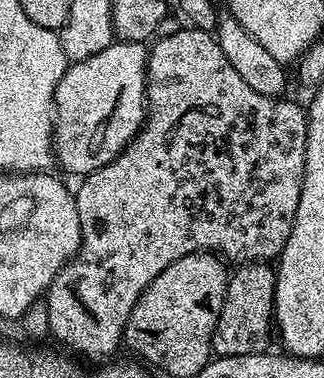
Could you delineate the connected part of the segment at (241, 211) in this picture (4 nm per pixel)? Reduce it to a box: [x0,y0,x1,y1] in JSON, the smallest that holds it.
[43,25,308,361]

